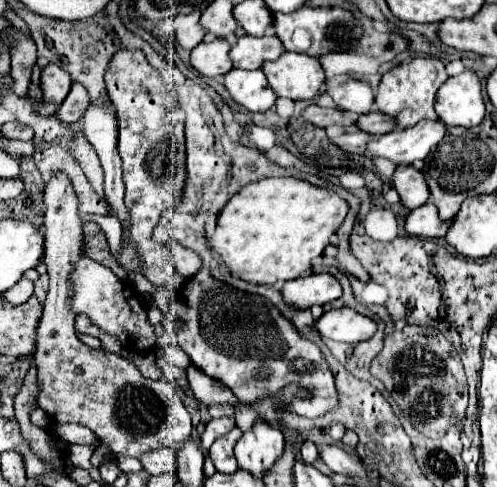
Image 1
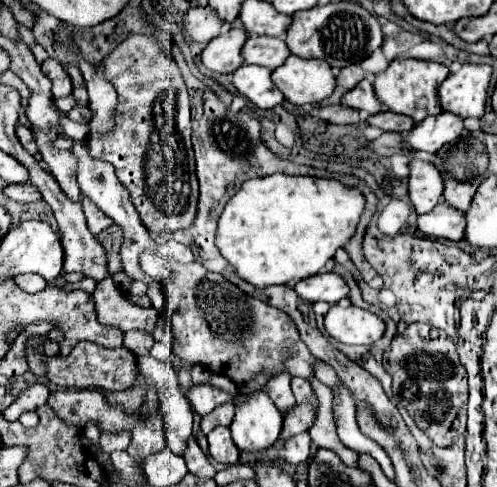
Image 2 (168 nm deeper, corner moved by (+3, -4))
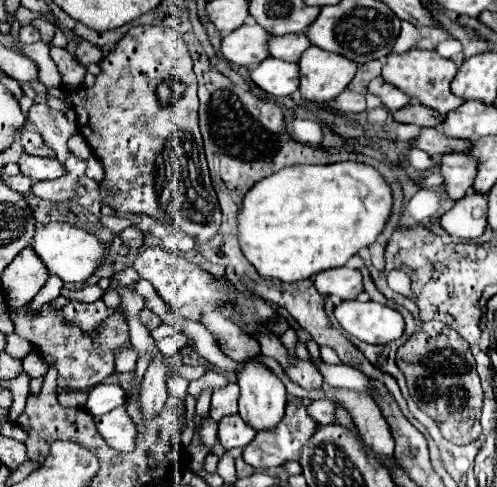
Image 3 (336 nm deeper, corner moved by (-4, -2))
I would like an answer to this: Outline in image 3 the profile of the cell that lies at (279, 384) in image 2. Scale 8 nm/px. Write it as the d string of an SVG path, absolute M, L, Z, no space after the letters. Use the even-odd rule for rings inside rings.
M289 328L283 335L280 336L280 339L286 349L288 350L288 353L291 357L296 357L295 354L295 344L297 341L297 337L295 334L295 330L293 328Z

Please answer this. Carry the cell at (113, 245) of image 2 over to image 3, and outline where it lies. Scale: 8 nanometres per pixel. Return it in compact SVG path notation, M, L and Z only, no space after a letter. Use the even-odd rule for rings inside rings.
M130 226L130 228L122 230L120 232L120 238L122 238L122 244L126 244L130 250L138 250L144 244L142 232L136 226Z

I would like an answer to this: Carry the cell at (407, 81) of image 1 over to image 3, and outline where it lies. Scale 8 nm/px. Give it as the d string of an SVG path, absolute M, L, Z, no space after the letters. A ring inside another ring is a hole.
M408 50L404 54L390 54L388 56L386 66L382 68L382 78L388 84L404 90L412 102L432 108L444 116L464 102L462 98L458 98L450 92L450 82L456 76L456 70L458 68L452 60L440 58L434 50Z

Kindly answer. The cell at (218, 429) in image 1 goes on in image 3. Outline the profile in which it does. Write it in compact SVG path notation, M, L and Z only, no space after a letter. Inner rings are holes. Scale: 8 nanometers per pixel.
M228 384L222 390L216 390L212 394L212 408L210 408L210 418L214 422L220 422L224 416L230 414L238 414L236 406L238 406L238 398L240 398L240 388L236 384Z

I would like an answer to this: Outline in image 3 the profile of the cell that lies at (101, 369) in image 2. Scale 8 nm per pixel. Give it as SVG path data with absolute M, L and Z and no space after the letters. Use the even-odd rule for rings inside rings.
M10 310L16 334L24 340L38 346L38 352L48 360L56 364L58 370L58 388L70 388L70 390L90 390L98 384L104 384L108 376L116 374L116 354L122 348L130 346L128 336L128 324L124 322L124 316L120 312L112 314L100 326L100 330L92 334L82 334L78 326L64 322L62 324L62 312L40 312L38 316L30 316L22 310Z

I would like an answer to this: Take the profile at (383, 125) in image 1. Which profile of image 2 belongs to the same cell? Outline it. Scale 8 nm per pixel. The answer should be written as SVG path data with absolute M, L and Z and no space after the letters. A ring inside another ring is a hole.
M389 110L387 112L379 112L375 116L369 116L367 122L371 126L377 126L377 128L387 130L387 132L409 132L415 126L413 118L403 116L403 114L395 114L395 112L389 112Z

